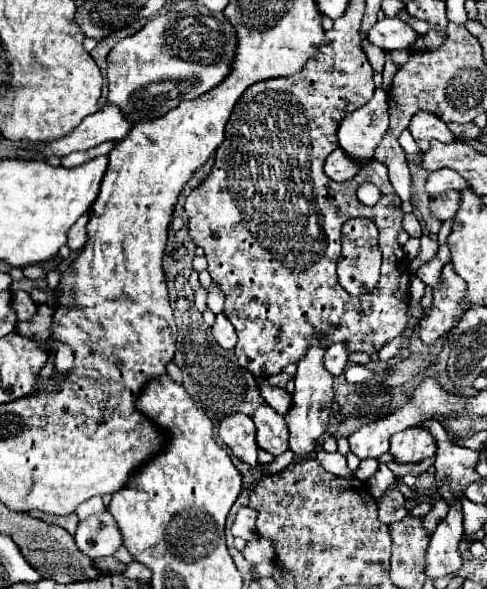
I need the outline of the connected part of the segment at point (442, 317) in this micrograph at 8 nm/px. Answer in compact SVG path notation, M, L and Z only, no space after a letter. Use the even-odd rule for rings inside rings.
M448 262L442 268L438 286L434 288L432 306L418 324L420 340L424 344L432 344L436 338L450 332L466 312L466 282L458 278L454 266Z

